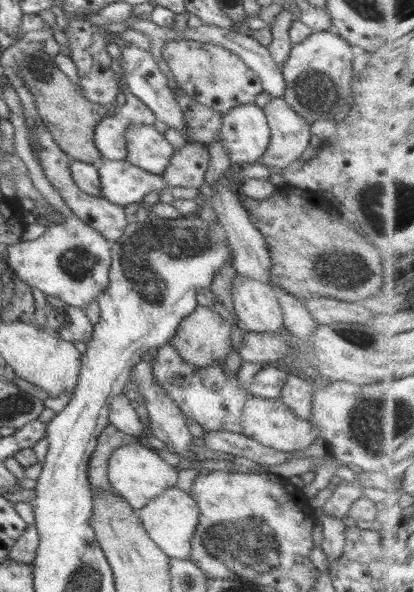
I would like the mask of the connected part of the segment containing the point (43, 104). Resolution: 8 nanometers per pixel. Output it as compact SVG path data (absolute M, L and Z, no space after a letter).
M38 51L30 56L26 55L18 70L18 77L32 93L39 117L47 124L47 130L58 147L68 154L71 160L80 160L98 166L103 158L94 145L94 129L105 117L107 110L116 106L116 101L110 107L102 107L78 93L70 79L56 66L54 53Z

